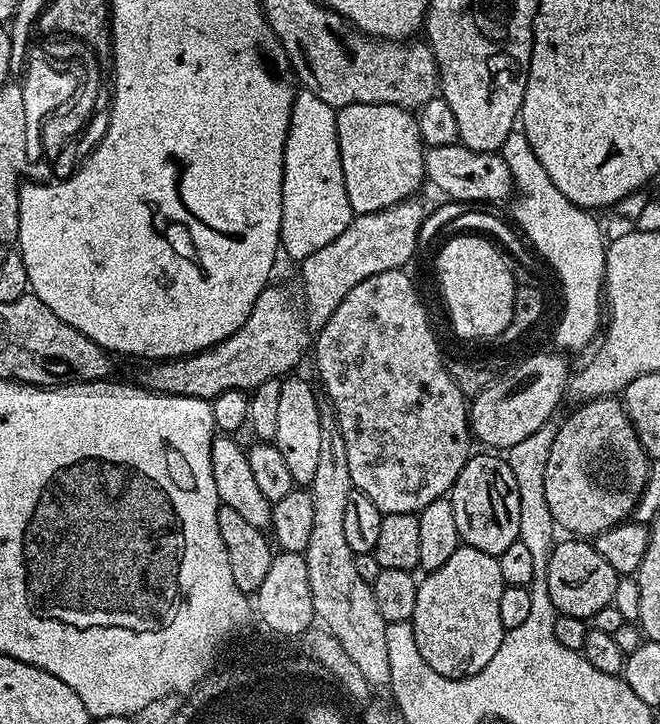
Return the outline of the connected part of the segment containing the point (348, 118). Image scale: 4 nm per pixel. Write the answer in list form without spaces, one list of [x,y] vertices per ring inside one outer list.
[[[351,104],[336,113],[338,126],[338,150],[342,158],[342,178],[346,186],[346,198],[350,198],[353,213],[386,210],[395,204],[415,197],[420,183],[425,183],[424,153],[426,145],[420,139],[418,122],[409,109],[393,104]]]

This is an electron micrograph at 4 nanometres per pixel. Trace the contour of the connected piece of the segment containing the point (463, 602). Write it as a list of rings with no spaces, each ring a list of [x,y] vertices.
[[[461,546],[444,565],[423,578],[416,586],[418,598],[410,621],[418,654],[446,678],[457,680],[478,674],[502,646],[506,631],[501,617],[502,590],[506,585],[497,557]]]

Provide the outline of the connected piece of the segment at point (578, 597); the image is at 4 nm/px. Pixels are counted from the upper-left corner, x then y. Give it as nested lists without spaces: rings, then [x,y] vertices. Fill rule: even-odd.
[[[584,538],[564,539],[553,544],[546,570],[546,586],[550,590],[550,602],[554,602],[559,615],[587,621],[603,607],[611,605],[618,577],[615,570],[606,563],[606,558],[598,554],[595,543]]]

